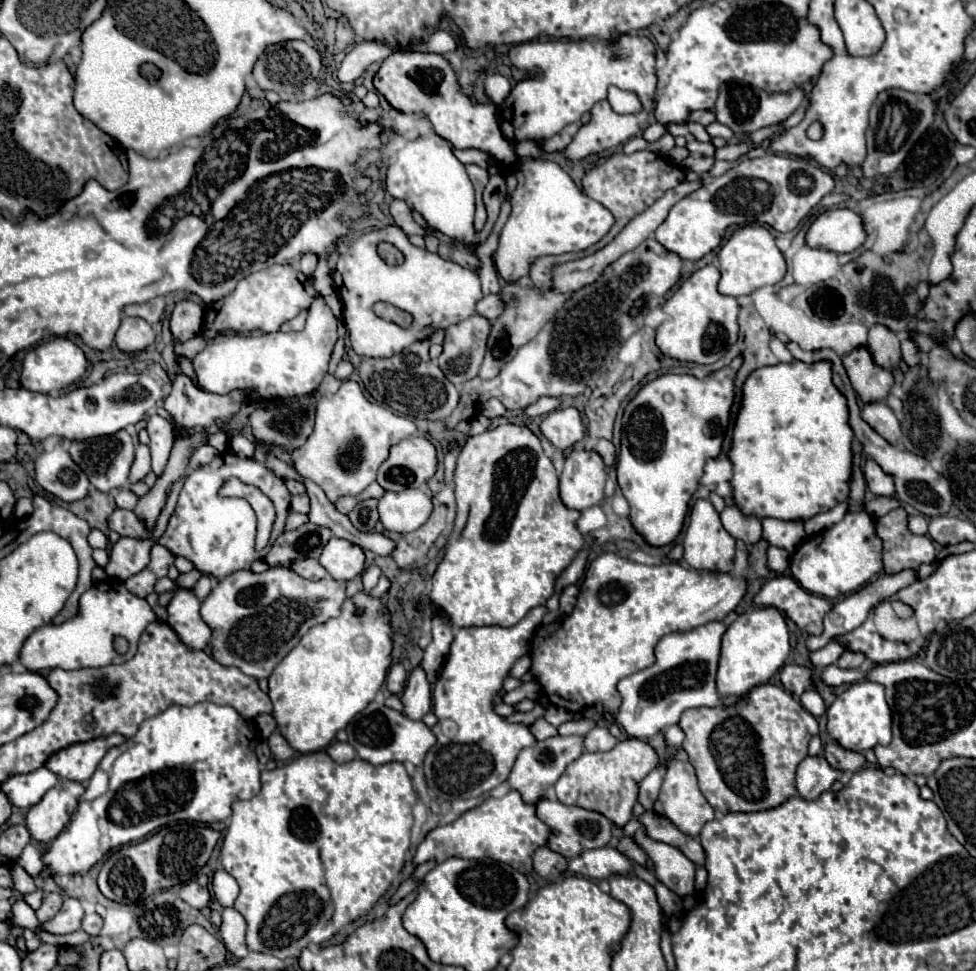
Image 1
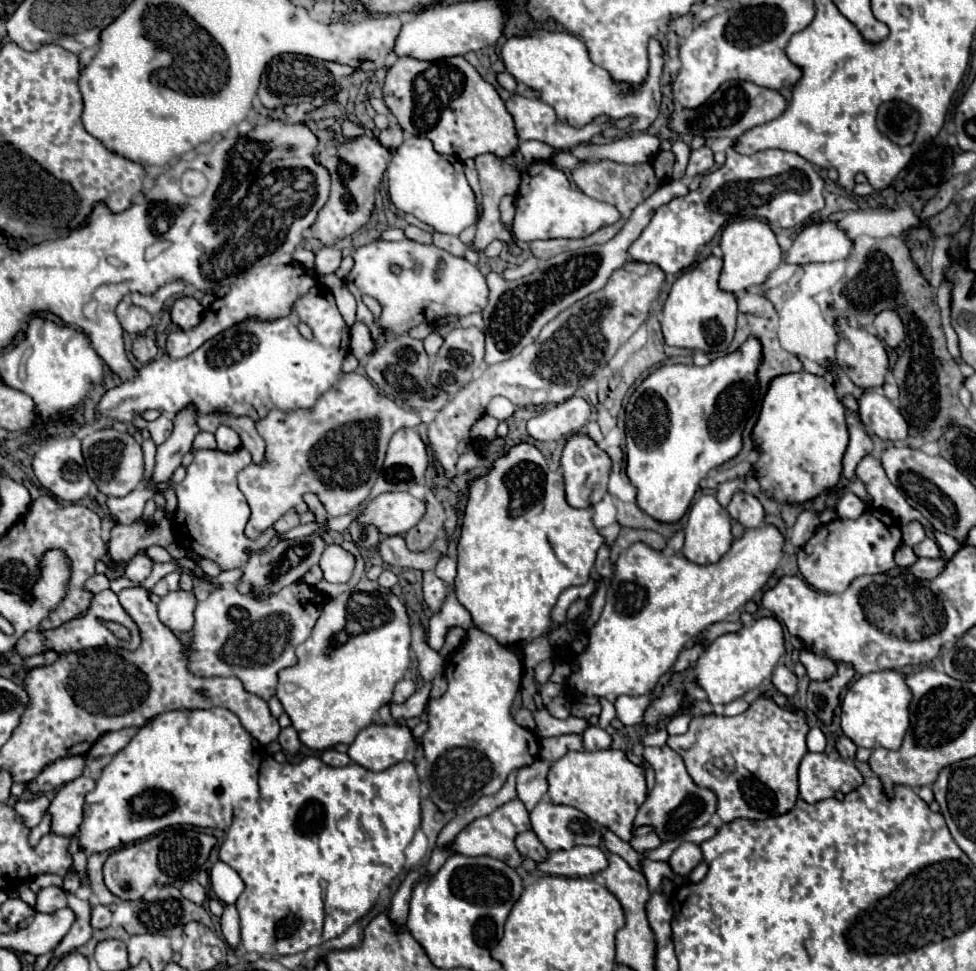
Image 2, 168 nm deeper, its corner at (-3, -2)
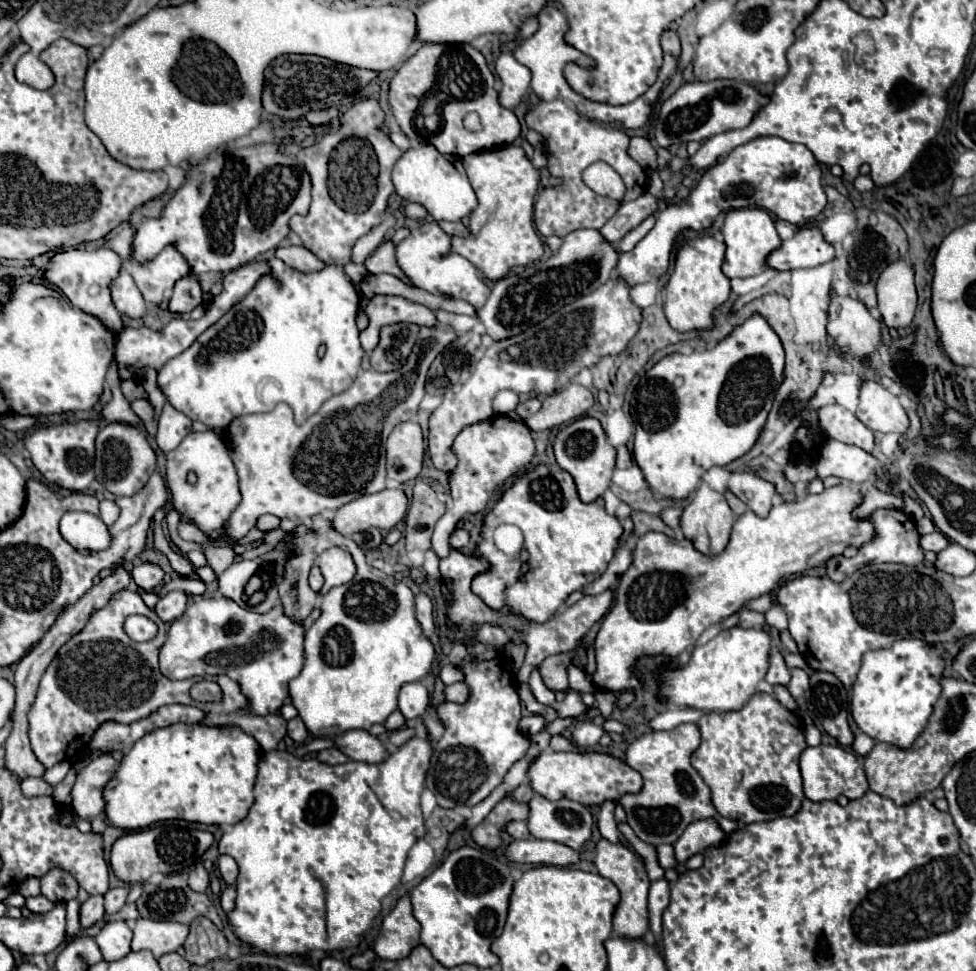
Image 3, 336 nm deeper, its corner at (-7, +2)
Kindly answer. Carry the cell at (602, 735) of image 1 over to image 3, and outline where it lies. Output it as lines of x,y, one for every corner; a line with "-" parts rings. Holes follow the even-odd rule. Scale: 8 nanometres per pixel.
589,720
585,722
577,722
575,730
573,730
573,740
581,746
581,748
595,748
599,744
599,738
605,734
605,730

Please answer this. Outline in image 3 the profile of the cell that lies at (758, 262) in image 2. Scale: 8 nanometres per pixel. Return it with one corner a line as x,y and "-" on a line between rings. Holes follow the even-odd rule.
761,208
729,212
725,218
725,224
723,224
723,238
725,238
725,246
727,246
723,274
731,280
749,278
749,276
755,276
755,274
761,274
763,270
767,270
769,254
781,246
781,238
775,230
773,218

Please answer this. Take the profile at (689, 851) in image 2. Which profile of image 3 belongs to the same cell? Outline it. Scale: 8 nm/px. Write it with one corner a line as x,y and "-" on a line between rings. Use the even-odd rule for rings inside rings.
699,820
695,824
689,824
683,836
673,844
675,858
679,864
685,864
691,856
703,852
711,844
719,844
723,840
725,832
717,826
717,822
711,820

